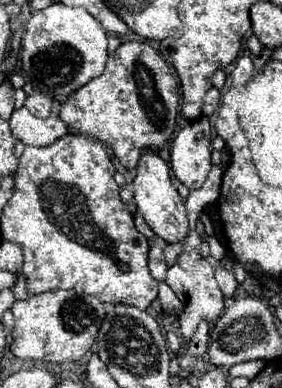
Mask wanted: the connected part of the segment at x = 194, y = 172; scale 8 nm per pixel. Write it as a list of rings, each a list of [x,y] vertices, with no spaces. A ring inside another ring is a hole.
[[[207,117],[183,127],[171,144],[170,165],[175,177],[189,189],[205,183],[211,169],[211,123]]]

